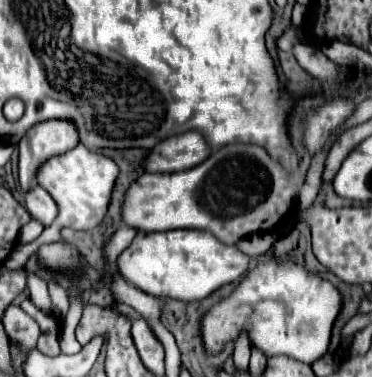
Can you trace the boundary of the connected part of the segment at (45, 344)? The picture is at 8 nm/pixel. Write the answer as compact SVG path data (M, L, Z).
M24 299L20 303L20 307L24 309L24 313L28 313L38 325L40 325L40 337L36 347L44 353L44 355L60 355L60 347L58 347L58 323L52 315L46 315L42 311L38 311L30 299Z

